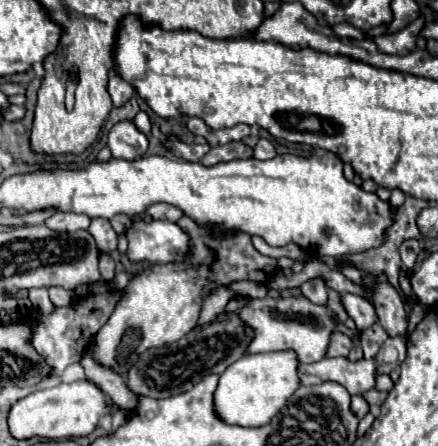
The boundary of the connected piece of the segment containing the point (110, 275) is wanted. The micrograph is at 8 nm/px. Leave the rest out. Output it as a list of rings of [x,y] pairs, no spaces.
[[[100,254],[100,274],[106,282],[114,280],[114,260],[110,254]]]

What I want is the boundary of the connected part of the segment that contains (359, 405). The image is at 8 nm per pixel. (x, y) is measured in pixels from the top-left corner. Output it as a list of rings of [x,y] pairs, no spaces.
[[[352,396],[352,404],[350,404],[350,408],[352,408],[352,412],[354,412],[358,418],[364,418],[364,416],[368,414],[368,410],[370,410],[368,402],[366,402],[362,396]]]

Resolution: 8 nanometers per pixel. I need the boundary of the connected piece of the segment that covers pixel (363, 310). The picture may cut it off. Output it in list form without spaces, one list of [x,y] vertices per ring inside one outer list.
[[[342,294],[342,304],[344,304],[344,310],[348,312],[348,316],[356,322],[358,330],[366,330],[378,320],[376,312],[374,312],[374,306],[362,296]]]

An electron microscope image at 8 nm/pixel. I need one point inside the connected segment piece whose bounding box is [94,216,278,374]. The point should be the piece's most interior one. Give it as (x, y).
(162, 302)

